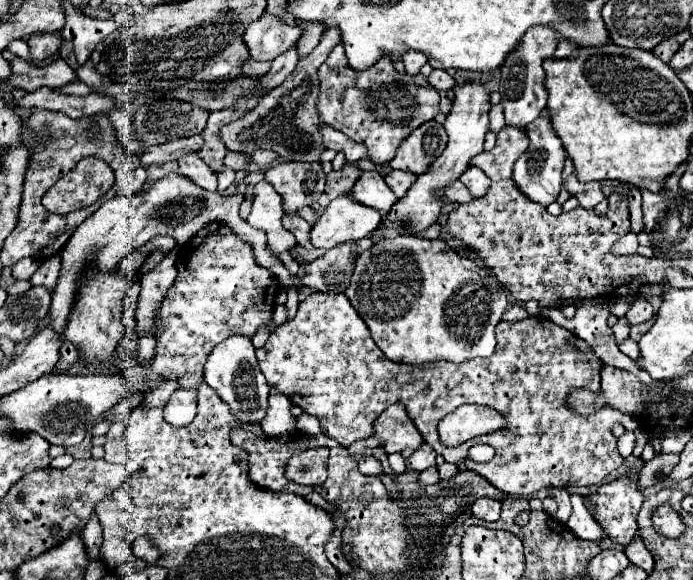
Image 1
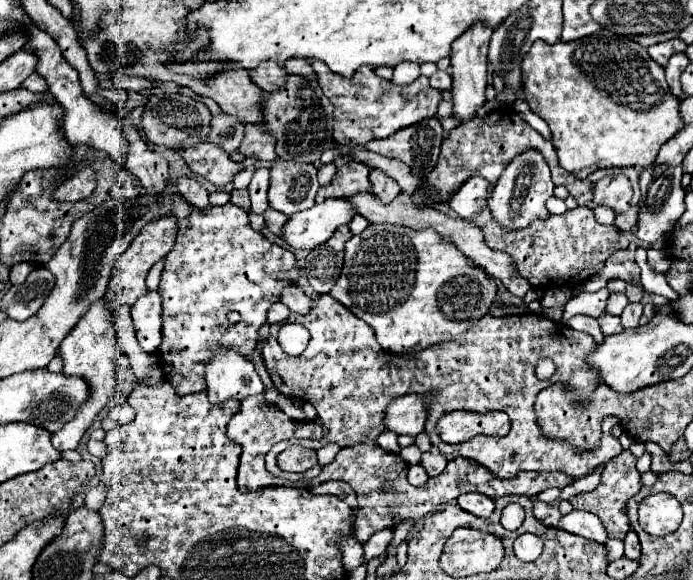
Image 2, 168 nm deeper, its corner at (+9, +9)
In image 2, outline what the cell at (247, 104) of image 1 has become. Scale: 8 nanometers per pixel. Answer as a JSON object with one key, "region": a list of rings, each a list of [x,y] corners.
{"region":[[[195,144],[181,152],[191,172],[211,182],[217,190],[225,190],[233,182],[233,176],[243,170],[241,164],[233,162],[223,148],[217,144]]]}

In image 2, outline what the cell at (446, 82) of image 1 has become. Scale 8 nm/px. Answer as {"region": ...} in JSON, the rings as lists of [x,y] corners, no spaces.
{"region":[[[435,72],[431,78],[429,78],[429,84],[431,88],[435,90],[449,90],[451,88],[451,76],[447,72]]]}

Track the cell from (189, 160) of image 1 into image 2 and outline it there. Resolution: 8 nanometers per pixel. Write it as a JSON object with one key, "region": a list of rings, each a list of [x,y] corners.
{"region":[[[181,178],[179,184],[175,184],[175,192],[179,192],[179,196],[183,196],[193,210],[201,210],[205,212],[207,208],[211,208],[209,204],[209,194],[207,190],[197,182],[197,180],[191,180],[191,178]]]}

